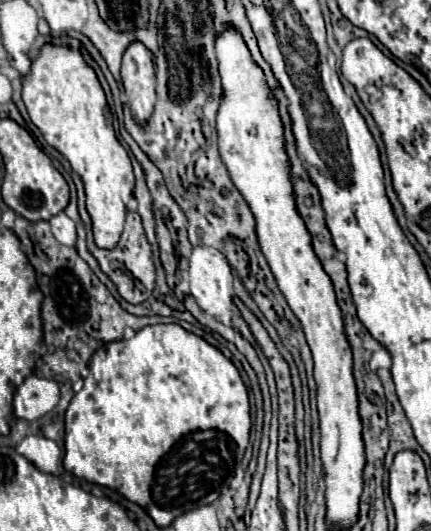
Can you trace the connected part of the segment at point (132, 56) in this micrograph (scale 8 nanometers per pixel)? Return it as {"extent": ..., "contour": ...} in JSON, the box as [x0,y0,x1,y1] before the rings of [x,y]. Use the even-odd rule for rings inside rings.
{"extent":[122,40,156,124],"contour":[[[138,40],[130,42],[122,56],[122,84],[132,108],[132,114],[142,124],[152,116],[156,102],[156,74],[154,74],[154,58],[152,52]]]}

